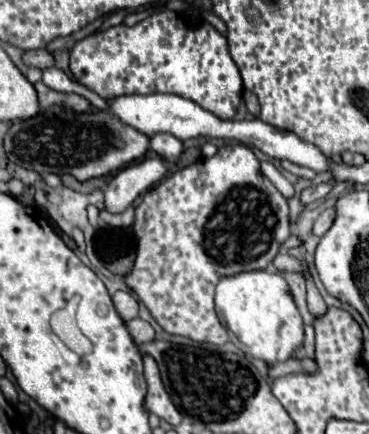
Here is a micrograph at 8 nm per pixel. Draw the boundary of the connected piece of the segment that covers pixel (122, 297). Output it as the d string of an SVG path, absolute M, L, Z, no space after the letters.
M116 291L112 295L112 301L114 301L114 307L116 307L118 315L124 321L130 321L130 319L138 317L138 301L132 297L132 293L128 293L128 291Z

